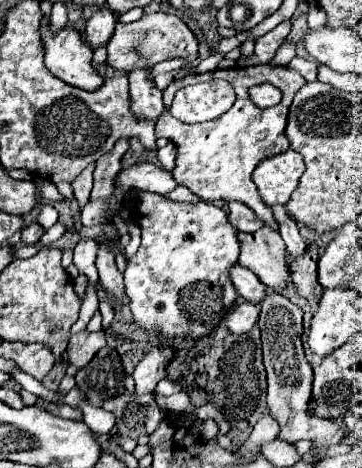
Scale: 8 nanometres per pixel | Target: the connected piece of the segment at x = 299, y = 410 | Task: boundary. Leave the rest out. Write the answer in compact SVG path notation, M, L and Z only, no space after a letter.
M272 293L264 297L260 305L260 329L262 329L262 351L264 351L264 367L268 373L268 407L272 415L280 423L280 439L284 441L300 441L312 439L314 449L336 445L344 437L344 429L330 421L308 415L308 401L312 389L312 367L304 357L302 349L302 309L294 305L284 295Z

